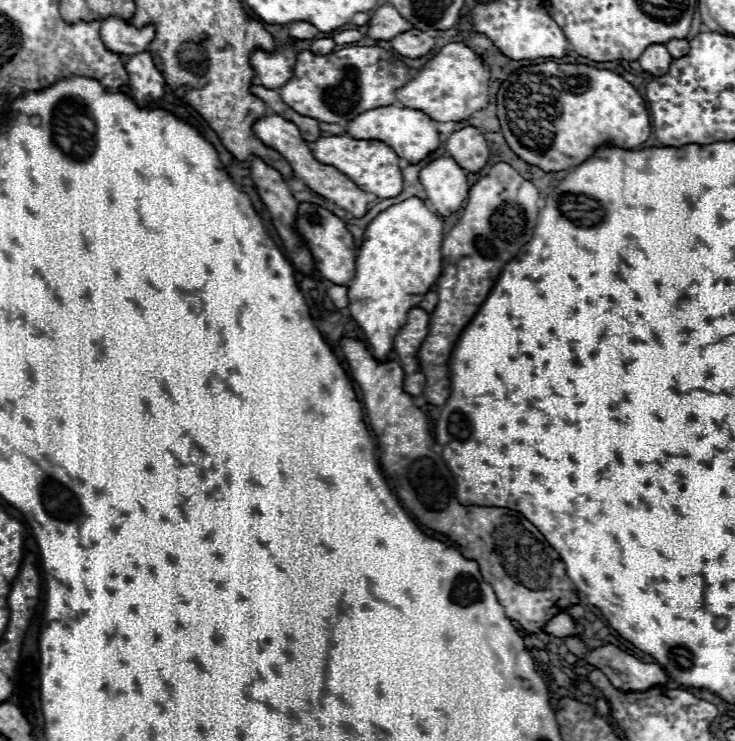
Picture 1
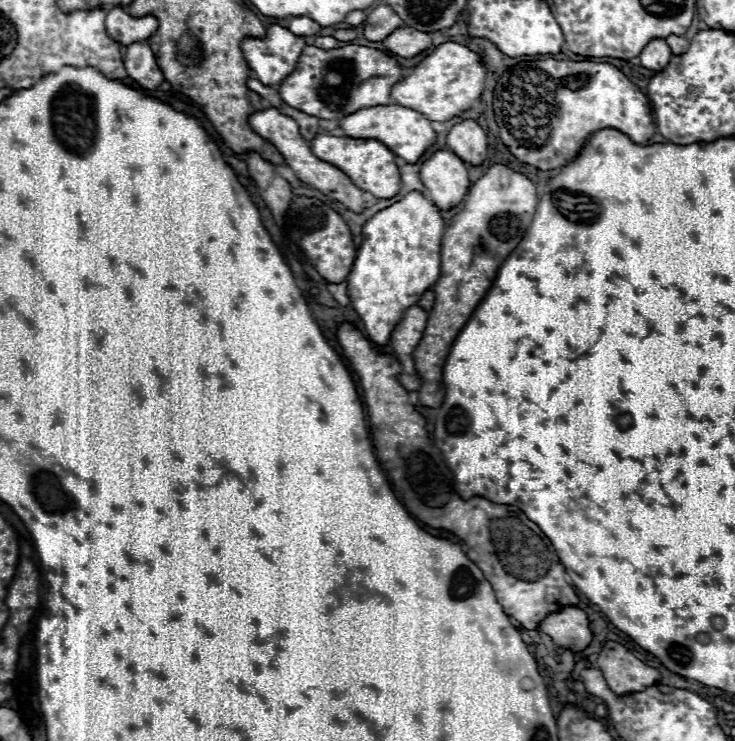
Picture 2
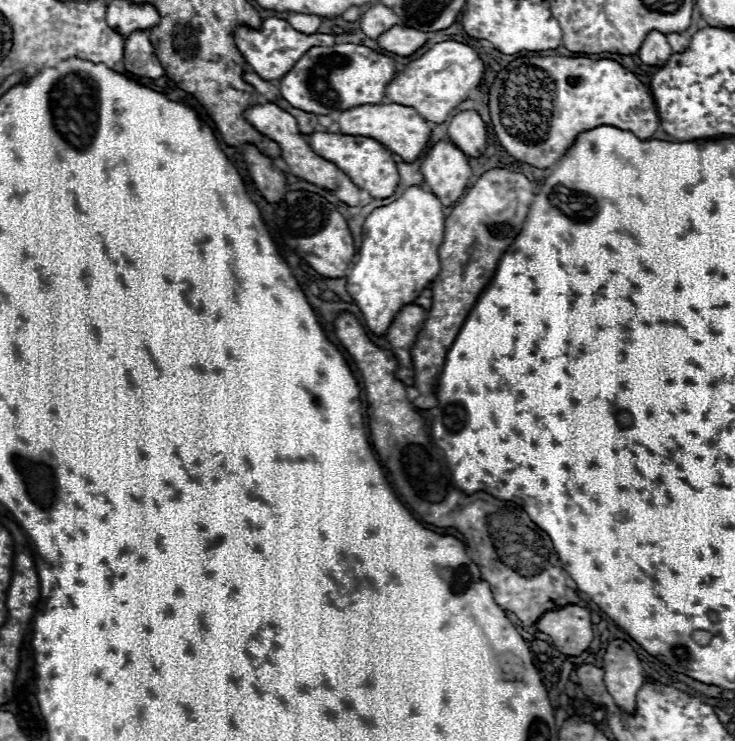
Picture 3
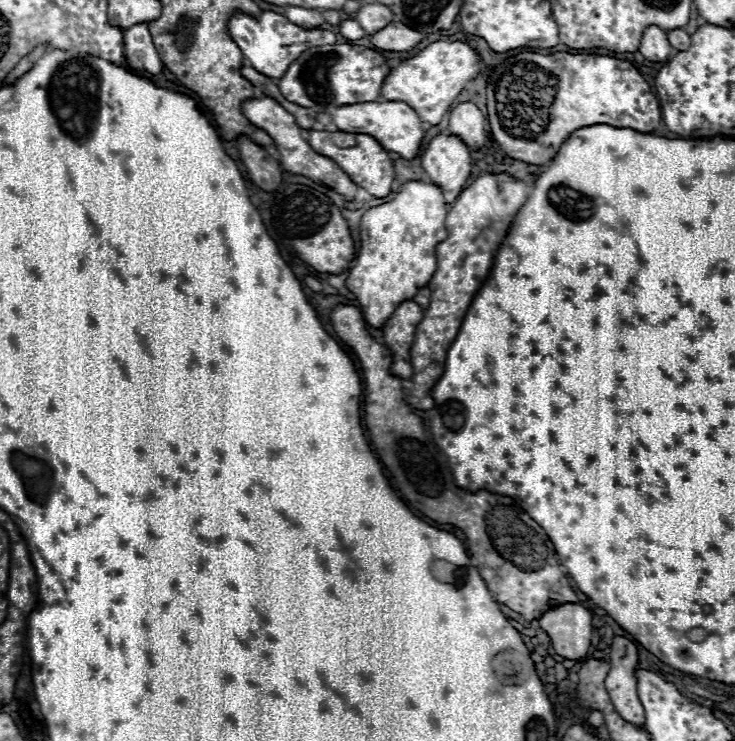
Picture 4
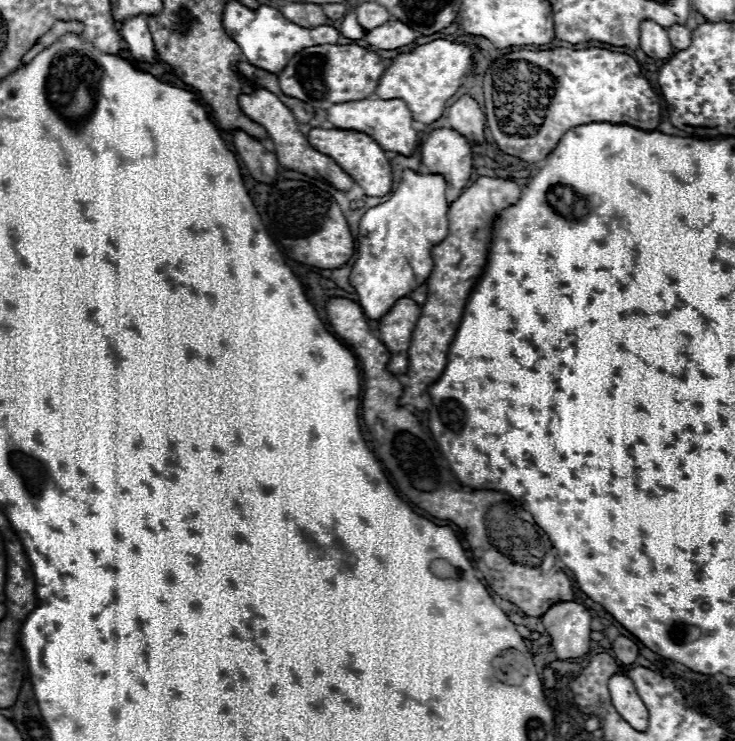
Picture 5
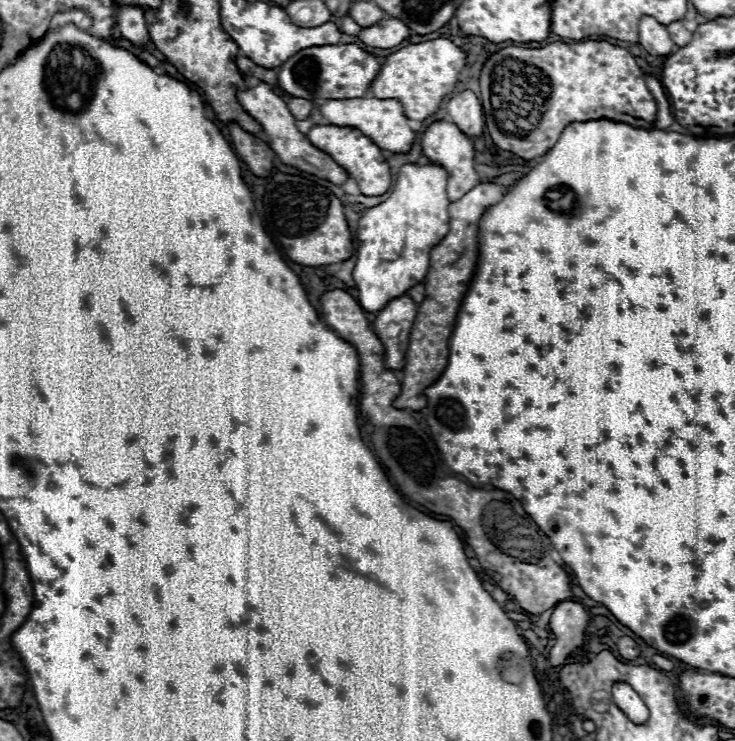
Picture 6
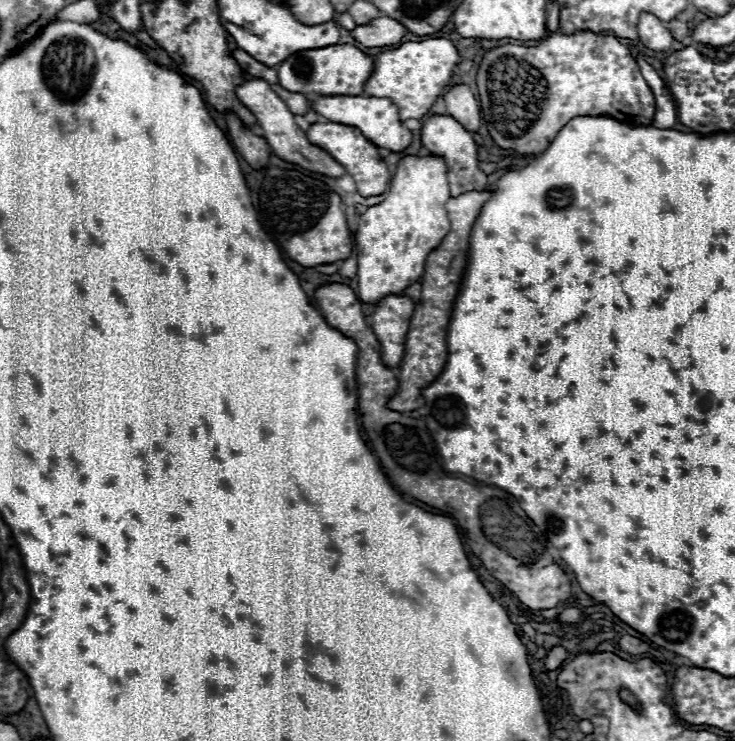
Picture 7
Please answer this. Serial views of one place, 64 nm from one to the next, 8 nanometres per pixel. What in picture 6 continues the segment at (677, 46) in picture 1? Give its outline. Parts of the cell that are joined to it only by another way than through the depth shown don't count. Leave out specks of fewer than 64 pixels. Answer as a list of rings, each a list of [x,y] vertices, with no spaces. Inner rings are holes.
[[[672,22],[672,24],[666,26],[666,30],[670,30],[670,38],[678,46],[686,46],[692,38],[692,32],[682,22]]]

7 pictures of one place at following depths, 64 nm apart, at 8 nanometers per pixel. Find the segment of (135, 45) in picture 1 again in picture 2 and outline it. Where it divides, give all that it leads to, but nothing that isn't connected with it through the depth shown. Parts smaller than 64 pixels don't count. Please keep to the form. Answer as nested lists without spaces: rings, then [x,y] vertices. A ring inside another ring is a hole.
[[[114,6],[106,14],[106,30],[122,46],[128,46],[138,40],[146,40],[156,32],[156,28],[158,28],[158,20],[152,14],[136,18],[130,16],[122,6]]]

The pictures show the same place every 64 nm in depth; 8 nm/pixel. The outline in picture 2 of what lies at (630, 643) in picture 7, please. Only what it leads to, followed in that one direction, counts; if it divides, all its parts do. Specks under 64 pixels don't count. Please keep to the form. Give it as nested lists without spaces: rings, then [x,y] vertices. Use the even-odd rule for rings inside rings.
[[[612,642],[600,652],[600,670],[616,696],[630,696],[660,680],[656,668],[640,662],[626,646]]]

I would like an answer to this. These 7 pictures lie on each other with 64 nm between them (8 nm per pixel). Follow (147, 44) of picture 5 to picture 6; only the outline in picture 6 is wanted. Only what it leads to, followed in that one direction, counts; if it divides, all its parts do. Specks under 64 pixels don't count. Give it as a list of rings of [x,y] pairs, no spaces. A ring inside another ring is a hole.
[[[120,6],[116,14],[116,26],[120,34],[134,44],[144,44],[148,40],[144,10],[138,6]]]

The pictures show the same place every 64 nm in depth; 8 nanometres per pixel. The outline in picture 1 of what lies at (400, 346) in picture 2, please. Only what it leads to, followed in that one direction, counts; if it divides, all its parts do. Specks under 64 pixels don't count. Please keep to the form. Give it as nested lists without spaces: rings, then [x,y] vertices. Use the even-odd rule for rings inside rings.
[[[412,308],[408,312],[406,324],[394,336],[396,354],[402,358],[406,358],[406,356],[414,358],[420,344],[424,342],[426,334],[428,334],[428,312],[424,312],[422,308]]]

